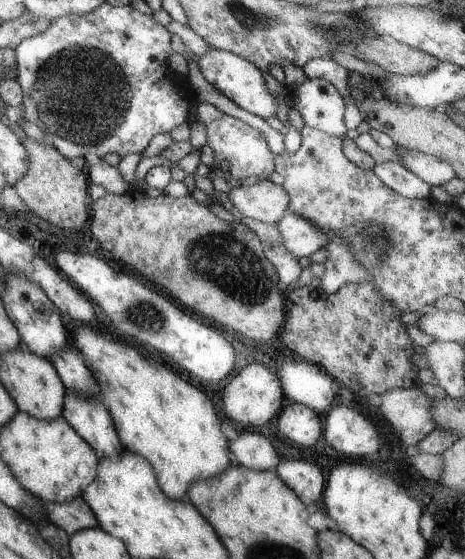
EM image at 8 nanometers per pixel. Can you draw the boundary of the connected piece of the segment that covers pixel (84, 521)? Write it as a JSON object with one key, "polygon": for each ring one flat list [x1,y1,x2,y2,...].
{"polygon":[[81,496,65,503,44,502,43,507,46,517,69,536,77,530,98,527,95,514]]}

